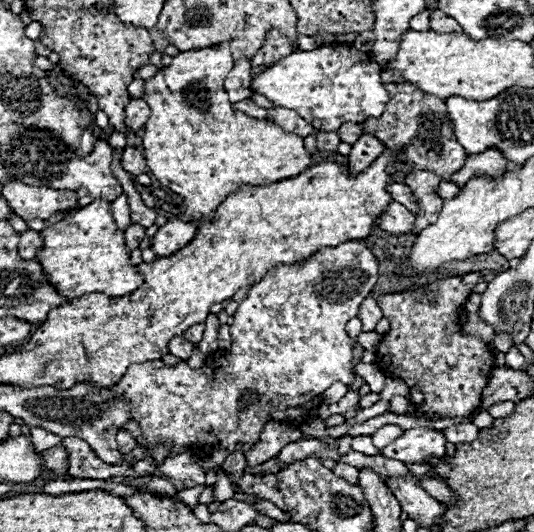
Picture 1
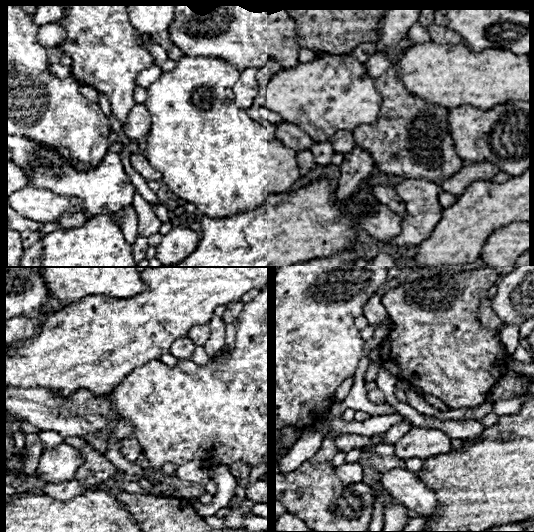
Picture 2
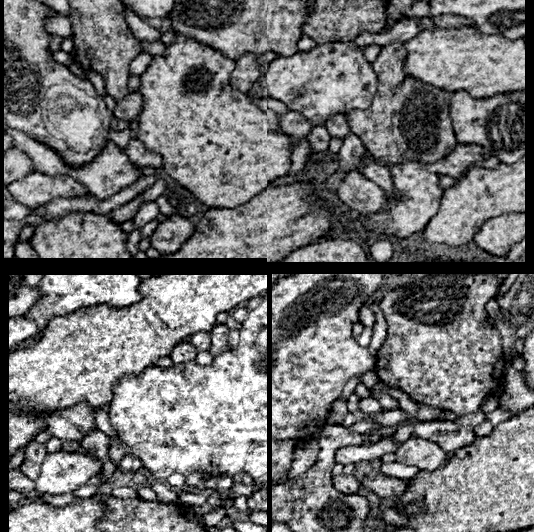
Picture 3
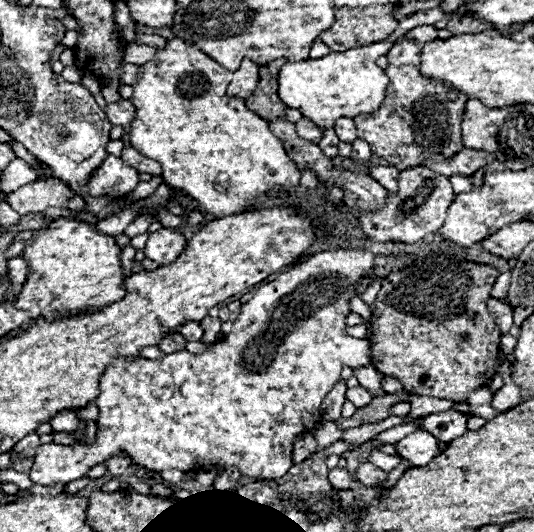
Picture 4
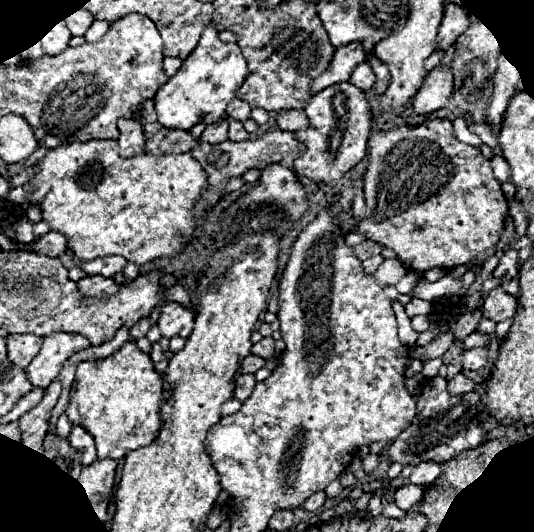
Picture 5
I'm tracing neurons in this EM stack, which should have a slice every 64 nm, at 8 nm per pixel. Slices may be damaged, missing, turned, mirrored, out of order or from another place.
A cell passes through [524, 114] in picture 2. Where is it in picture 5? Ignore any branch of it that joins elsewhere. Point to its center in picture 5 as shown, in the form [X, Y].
[377, 8]

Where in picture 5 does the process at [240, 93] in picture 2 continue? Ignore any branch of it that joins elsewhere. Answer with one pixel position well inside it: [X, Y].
[132, 141]

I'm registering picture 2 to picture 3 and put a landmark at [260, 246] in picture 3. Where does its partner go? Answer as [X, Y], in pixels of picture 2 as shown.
[264, 260]

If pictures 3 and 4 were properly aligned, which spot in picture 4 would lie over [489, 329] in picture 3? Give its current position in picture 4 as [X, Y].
[484, 321]

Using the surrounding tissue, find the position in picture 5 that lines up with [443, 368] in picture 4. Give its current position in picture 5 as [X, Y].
[467, 230]

